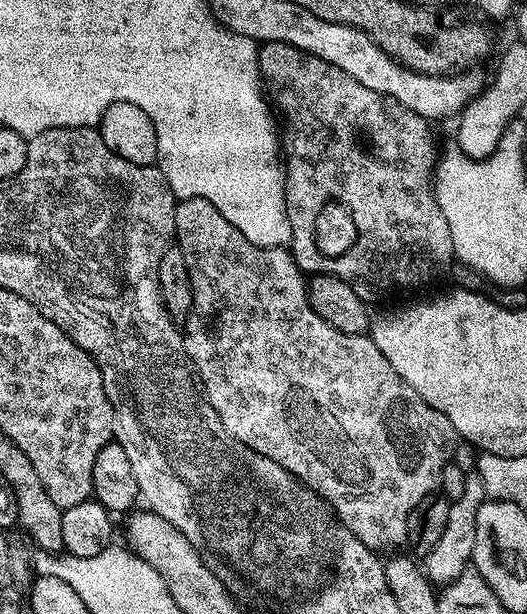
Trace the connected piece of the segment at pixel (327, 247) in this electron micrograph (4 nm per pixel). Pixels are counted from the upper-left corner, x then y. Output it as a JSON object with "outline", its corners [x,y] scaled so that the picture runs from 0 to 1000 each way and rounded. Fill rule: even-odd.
{"outline":[[[501,70],[488,83],[488,107],[491,111],[491,125],[495,130],[497,147],[503,150],[505,160],[510,163],[512,173],[522,174],[537,186],[537,213],[533,207],[533,226],[545,231],[545,252],[541,246],[541,283],[537,288],[537,342],[545,345],[548,353],[548,366],[552,368],[552,394],[548,407],[560,417],[560,428],[567,440],[577,445],[596,445],[600,448],[638,448],[647,458],[655,458],[670,471],[670,477],[677,477],[677,484],[685,484],[693,490],[704,487],[719,487],[725,480],[740,477],[748,467],[803,467],[808,461],[818,461],[833,446],[846,443],[858,433],[863,422],[863,407],[860,406],[860,386],[852,379],[852,360],[844,360],[844,347],[837,347],[837,334],[825,324],[825,301],[822,296],[822,259],[818,265],[818,207],[820,202],[808,194],[801,194],[791,184],[784,184],[784,178],[769,178],[769,171],[761,171],[753,164],[746,164],[736,155],[723,151],[708,151],[708,145],[693,145],[693,138],[685,138],[685,132],[670,132],[670,125],[662,125],[662,119],[655,119],[647,112],[639,112],[639,106],[624,106],[624,99],[609,99],[609,93],[594,93],[586,86],[579,86],[571,80],[564,80],[546,70]]]}

